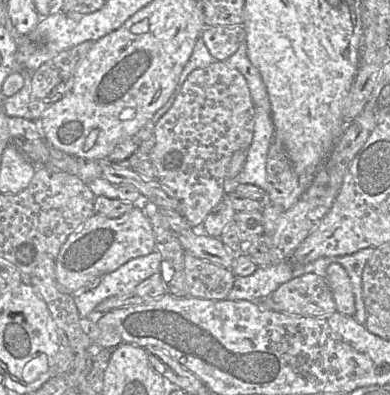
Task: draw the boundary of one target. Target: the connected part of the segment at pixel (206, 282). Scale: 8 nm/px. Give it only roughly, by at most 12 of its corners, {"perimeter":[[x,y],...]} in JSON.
{"perimeter":[[186,252],[188,297],[227,299],[230,270]]}

